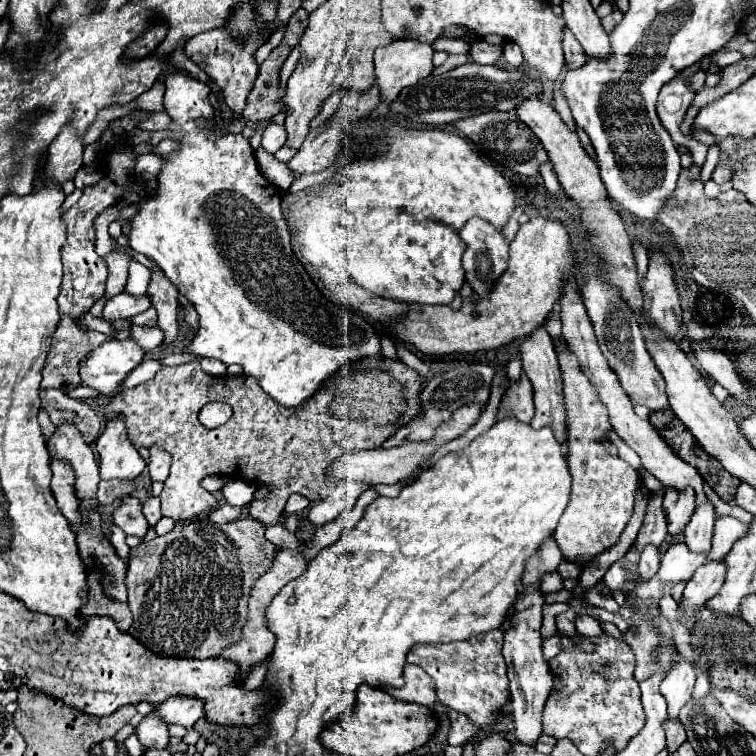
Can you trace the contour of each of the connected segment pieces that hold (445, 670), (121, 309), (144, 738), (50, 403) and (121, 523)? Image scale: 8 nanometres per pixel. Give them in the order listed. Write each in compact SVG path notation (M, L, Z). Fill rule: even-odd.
M501 630L485 632L461 642L415 644L407 654L407 662L421 666L437 682L439 702L465 714L479 728L487 728L493 722L493 716L509 700L509 680L505 660L501 656L501 644Z
M121 292L119 296L111 298L105 308L103 308L103 318L113 322L113 320L125 320L135 314L145 312L151 306L151 300L147 294L143 296L133 296L129 292Z
M151 710L141 724L135 728L135 734L145 748L167 748L169 744L169 730L167 724L157 716L157 710Z
M41 390L41 406L49 412L55 426L65 422L73 424L87 444L95 442L101 433L99 416L85 402L73 400L61 390Z
M125 496L119 508L113 510L113 524L117 524L127 536L145 538L149 524L141 512L141 502L133 496Z

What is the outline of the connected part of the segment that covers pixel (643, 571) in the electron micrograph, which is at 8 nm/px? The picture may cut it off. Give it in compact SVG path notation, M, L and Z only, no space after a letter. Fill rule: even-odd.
M647 545L639 561L639 574L645 579L654 577L660 567L659 549L654 545Z

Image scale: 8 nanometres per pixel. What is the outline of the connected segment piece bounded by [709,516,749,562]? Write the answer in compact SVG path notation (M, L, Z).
M719 516L715 520L715 530L713 530L713 544L709 550L709 560L711 562L721 562L725 558L725 552L741 540L749 532L749 522L739 522L733 516Z

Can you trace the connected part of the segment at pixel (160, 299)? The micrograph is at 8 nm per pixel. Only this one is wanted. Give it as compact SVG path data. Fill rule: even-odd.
M153 272L151 274L151 282L149 282L149 296L153 300L153 308L159 314L159 328L165 332L165 346L169 346L179 332L179 302L177 296L179 292L173 288L171 280L161 272Z

